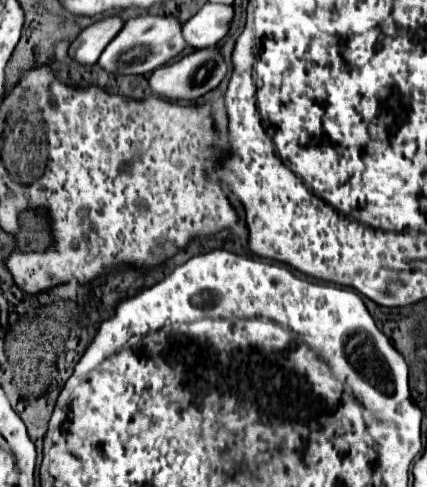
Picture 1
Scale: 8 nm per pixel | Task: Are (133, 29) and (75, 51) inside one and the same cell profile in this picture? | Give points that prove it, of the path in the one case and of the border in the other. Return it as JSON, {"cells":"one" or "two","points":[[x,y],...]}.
{"cells":"two","points":[[97,63],[104,48],[114,39],[114,36],[122,29],[125,22]]}

